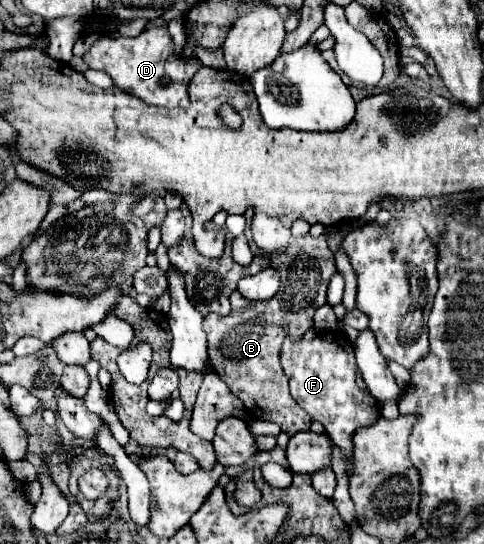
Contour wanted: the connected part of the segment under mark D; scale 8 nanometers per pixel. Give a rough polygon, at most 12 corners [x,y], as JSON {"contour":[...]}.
{"contour":[[166,25],[100,37],[84,63],[158,107],[188,107],[202,66]]}

